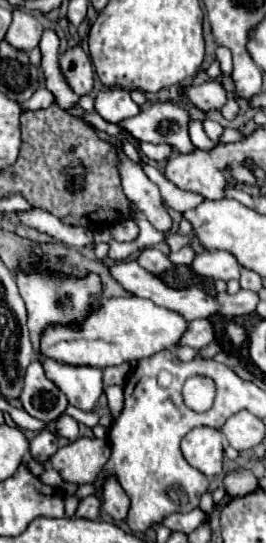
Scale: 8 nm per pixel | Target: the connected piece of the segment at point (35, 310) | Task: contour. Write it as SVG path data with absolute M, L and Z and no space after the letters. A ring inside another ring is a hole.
M34 273L34 275L22 275L16 277L20 295L28 309L28 327L30 337L34 343L34 351L38 355L38 335L42 333L42 327L48 327L50 323L80 323L90 307L96 301L96 295L100 293L100 279L96 275L88 275L84 279L72 279L64 275L52 275L52 273Z

